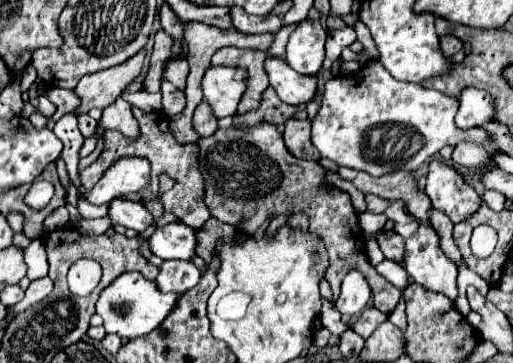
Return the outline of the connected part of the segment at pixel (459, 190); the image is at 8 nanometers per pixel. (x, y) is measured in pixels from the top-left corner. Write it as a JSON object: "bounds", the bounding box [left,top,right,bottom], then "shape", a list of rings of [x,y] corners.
{"bounds":[426,159,480,223],"shape":[[[436,159],[428,165],[426,195],[436,209],[444,211],[452,219],[452,223],[468,219],[480,205],[476,189],[466,183],[454,167]]]}

